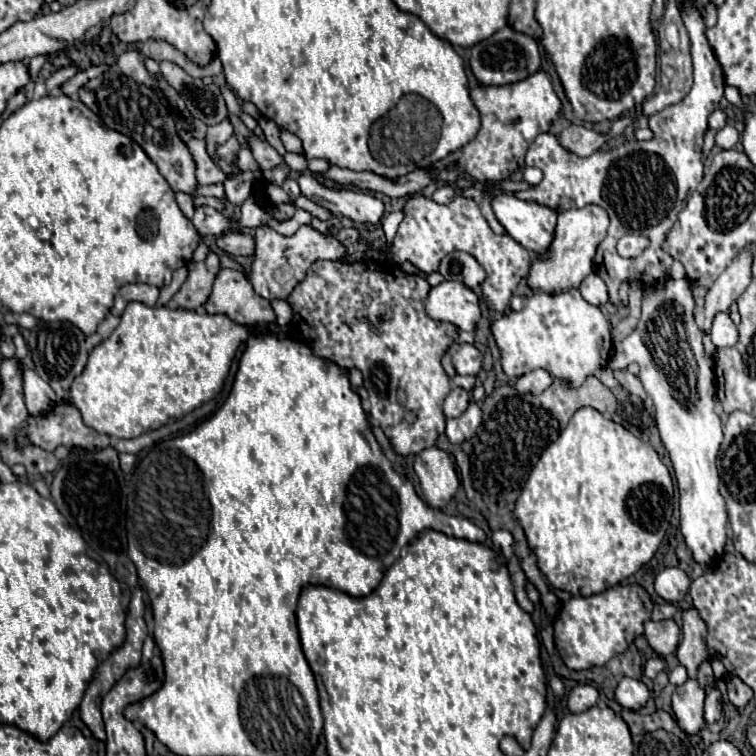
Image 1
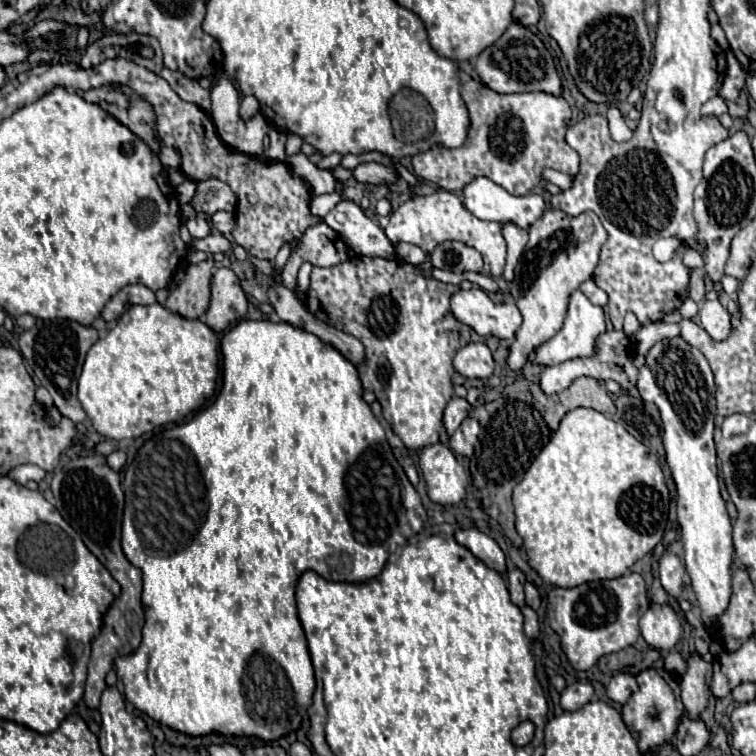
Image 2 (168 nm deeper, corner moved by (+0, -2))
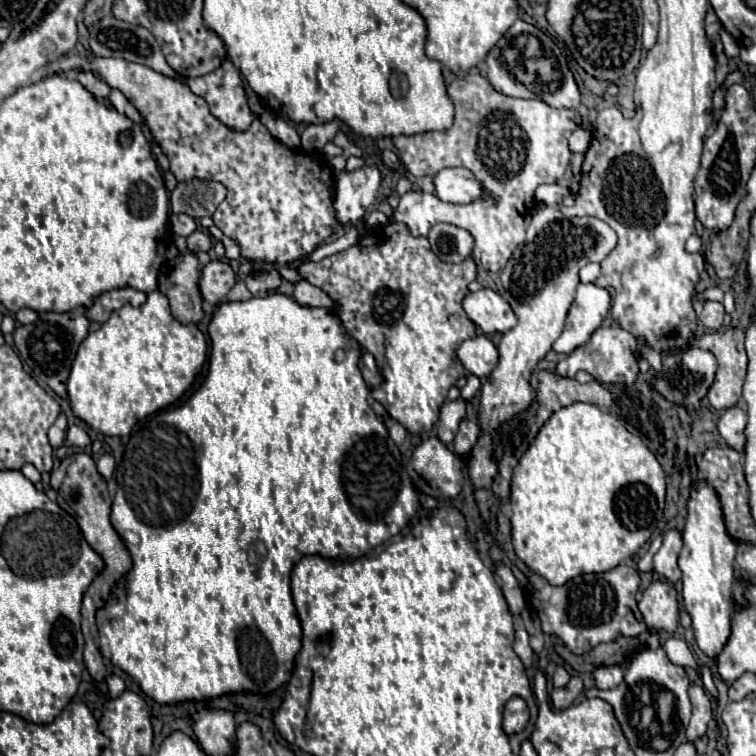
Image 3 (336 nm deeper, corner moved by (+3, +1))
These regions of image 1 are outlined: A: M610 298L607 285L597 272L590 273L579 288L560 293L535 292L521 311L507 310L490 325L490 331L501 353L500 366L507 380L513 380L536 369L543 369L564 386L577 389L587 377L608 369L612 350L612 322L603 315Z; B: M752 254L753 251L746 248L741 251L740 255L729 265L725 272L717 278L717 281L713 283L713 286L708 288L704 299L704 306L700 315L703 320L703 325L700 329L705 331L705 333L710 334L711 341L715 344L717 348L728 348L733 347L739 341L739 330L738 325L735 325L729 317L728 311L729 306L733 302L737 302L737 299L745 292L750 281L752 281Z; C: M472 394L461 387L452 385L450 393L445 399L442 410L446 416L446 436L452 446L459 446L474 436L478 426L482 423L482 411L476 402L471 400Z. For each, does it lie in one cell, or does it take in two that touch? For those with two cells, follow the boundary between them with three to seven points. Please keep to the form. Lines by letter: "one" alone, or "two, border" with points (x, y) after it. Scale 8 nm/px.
A: two, border (578, 288), (577, 290), (588, 302), (602, 308)
B: two, border (727, 312), (720, 312), (714, 318), (710, 327), (710, 333)
C: two, border (470, 399), (462, 413), (458, 416), (446, 418)

